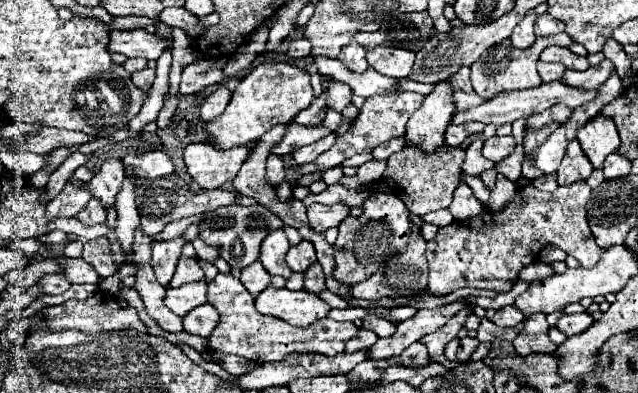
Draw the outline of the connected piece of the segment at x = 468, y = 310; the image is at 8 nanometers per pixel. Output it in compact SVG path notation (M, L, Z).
M466 306L466 308L462 308L456 316L452 316L444 326L440 326L434 334L426 334L420 342L428 348L428 354L430 354L430 358L434 360L434 362L440 362L440 364L446 364L446 366L450 366L450 368L454 368L454 366L458 366L459 361L450 361L446 360L444 356L442 356L442 352L444 352L444 346L452 340L452 338L456 338L458 336L458 330L462 330L462 326L464 326L464 322L466 322L466 318L472 314L472 306Z

